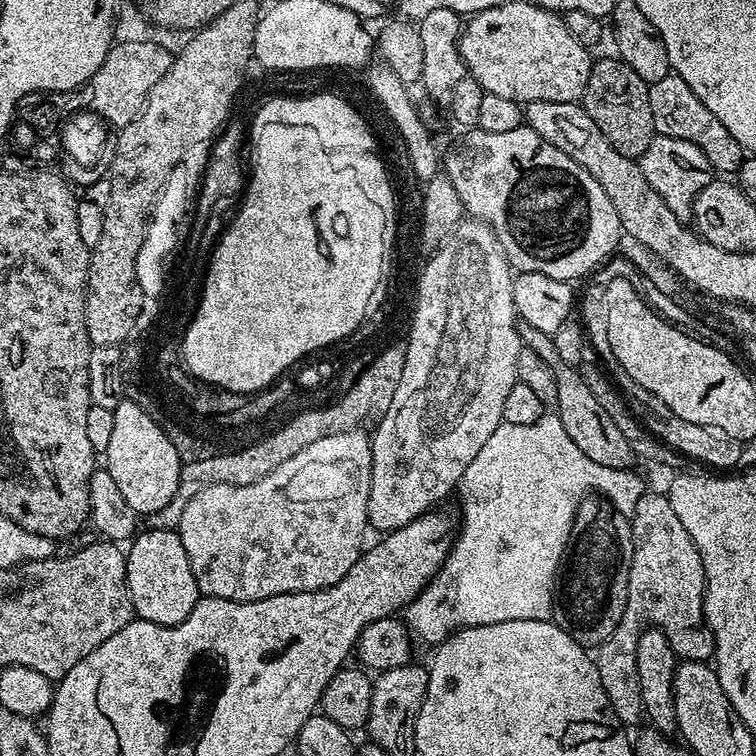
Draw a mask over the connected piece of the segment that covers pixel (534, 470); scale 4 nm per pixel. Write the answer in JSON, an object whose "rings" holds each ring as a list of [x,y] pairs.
{"rings":[[[546,414],[542,418],[538,418],[538,422],[530,422],[530,426],[500,423],[498,430],[494,430],[494,434],[490,434],[490,438],[486,438],[486,446],[482,446],[482,450],[478,450],[474,462],[470,462],[470,466],[466,466],[466,474],[462,474],[460,479],[458,485],[458,496],[460,492],[458,535],[455,537],[452,549],[448,552],[448,557],[444,560],[444,565],[436,571],[436,575],[432,577],[430,583],[408,603],[406,623],[408,631],[412,633],[413,637],[419,643],[421,640],[424,644],[435,646],[442,643],[443,640],[447,640],[453,632],[461,628],[486,626],[498,622],[514,622],[515,620],[549,619],[554,612],[554,593],[558,588],[558,573],[560,561],[564,558],[564,547],[568,541],[568,535],[572,533],[572,523],[576,517],[578,506],[590,492],[588,471],[590,471],[590,465],[586,454],[582,454],[582,450],[578,450],[578,446],[574,446],[574,442],[570,442],[570,434],[566,434],[566,426],[562,426],[559,416]]]}

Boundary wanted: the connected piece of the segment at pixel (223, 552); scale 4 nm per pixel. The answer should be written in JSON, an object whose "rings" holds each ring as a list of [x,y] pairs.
{"rings":[[[364,430],[351,432],[339,432],[330,434],[326,438],[318,438],[318,442],[310,442],[306,450],[298,450],[294,458],[286,458],[282,466],[270,470],[257,480],[251,480],[248,484],[215,484],[206,486],[190,502],[186,502],[186,510],[182,510],[180,527],[178,529],[182,538],[182,546],[186,546],[186,558],[190,562],[190,570],[194,570],[194,582],[198,586],[201,597],[213,596],[214,598],[226,598],[234,602],[258,602],[262,598],[274,598],[274,594],[290,594],[291,592],[313,592],[319,588],[329,588],[342,578],[354,562],[358,562],[360,553],[366,547],[364,531],[369,531],[368,503],[370,502],[370,482],[372,481],[372,442],[369,433]]]}

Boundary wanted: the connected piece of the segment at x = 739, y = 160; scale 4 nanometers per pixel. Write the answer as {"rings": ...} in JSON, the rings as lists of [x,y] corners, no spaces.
{"rings":[[[670,74],[662,78],[662,82],[650,84],[648,93],[650,94],[650,114],[654,114],[654,130],[657,136],[678,138],[682,142],[690,142],[698,146],[698,150],[706,154],[713,173],[739,173],[740,166],[746,159],[746,153],[738,142],[738,138],[734,138],[734,134],[730,134],[730,130],[726,130],[726,126],[722,126],[722,122],[714,118],[712,111],[702,106],[698,94],[694,94],[694,90],[690,90],[690,86],[686,86],[686,82],[682,82],[680,76]]]}

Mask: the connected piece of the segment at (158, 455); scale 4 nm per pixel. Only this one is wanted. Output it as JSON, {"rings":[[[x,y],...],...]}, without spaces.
{"rings":[[[126,398],[118,407],[112,409],[114,430],[110,437],[110,446],[106,453],[106,469],[119,493],[138,514],[147,514],[162,510],[178,490],[180,465],[178,451],[174,443],[160,428],[150,414],[130,398]]]}

